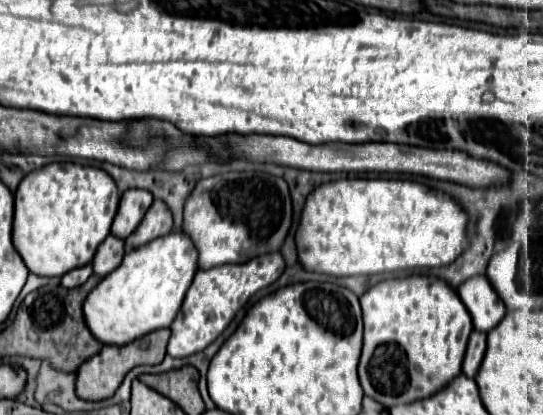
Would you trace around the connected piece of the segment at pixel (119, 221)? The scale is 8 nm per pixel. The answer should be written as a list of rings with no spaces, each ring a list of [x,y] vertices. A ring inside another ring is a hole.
[[[127,190],[127,192],[123,192],[117,216],[115,216],[113,226],[111,226],[111,234],[125,240],[139,226],[147,208],[151,206],[151,202],[153,202],[153,196],[147,194],[147,190]]]

